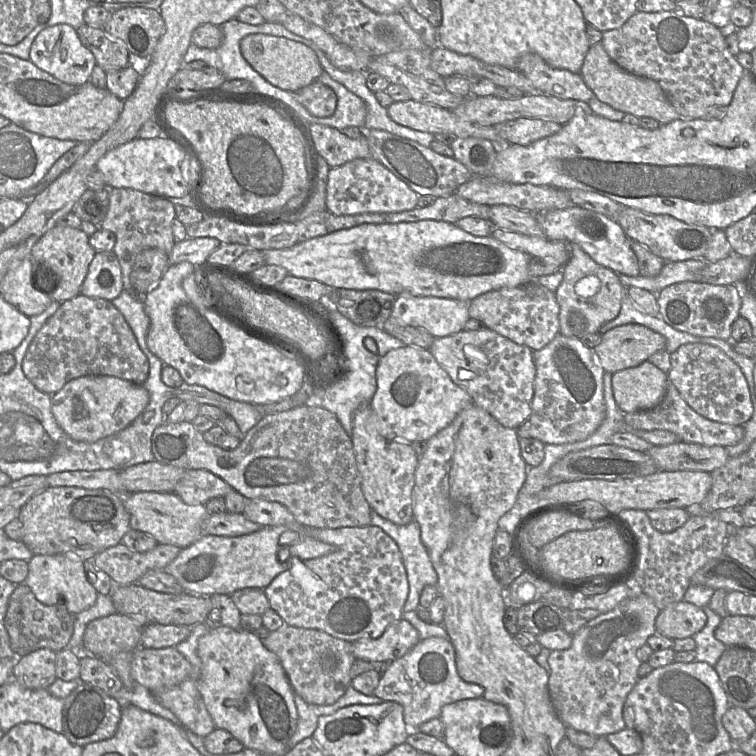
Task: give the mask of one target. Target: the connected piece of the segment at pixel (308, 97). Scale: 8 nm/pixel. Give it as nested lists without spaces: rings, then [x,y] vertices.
[[[318,80],[295,93],[297,101],[314,116],[328,117],[336,110],[337,95],[335,91]]]

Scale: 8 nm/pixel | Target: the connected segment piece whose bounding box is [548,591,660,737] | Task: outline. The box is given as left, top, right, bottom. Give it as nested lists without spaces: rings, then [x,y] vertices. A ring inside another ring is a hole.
[[[635,591],[612,610],[587,621],[572,636],[568,649],[550,652],[549,695],[557,716],[565,726],[604,737],[626,728],[623,707],[639,680],[638,669],[642,663],[637,650],[656,633],[655,621],[659,612],[652,598]]]

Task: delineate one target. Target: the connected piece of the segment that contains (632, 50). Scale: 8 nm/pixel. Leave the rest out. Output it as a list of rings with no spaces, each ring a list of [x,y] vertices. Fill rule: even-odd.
[[[636,11],[620,28],[602,32],[606,53],[625,71],[656,81],[675,110],[683,119],[718,119],[724,116],[744,68],[730,53],[725,37],[715,25],[695,18],[678,15],[675,11]]]

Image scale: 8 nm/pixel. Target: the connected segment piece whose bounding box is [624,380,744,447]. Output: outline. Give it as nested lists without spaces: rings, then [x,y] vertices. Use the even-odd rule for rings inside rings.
[[[668,380],[665,396],[661,403],[650,409],[634,413],[625,413],[627,426],[638,430],[667,430],[676,434],[682,442],[705,446],[730,447],[739,443],[744,437],[743,425],[724,424],[709,420],[695,412],[681,397],[676,387]]]

